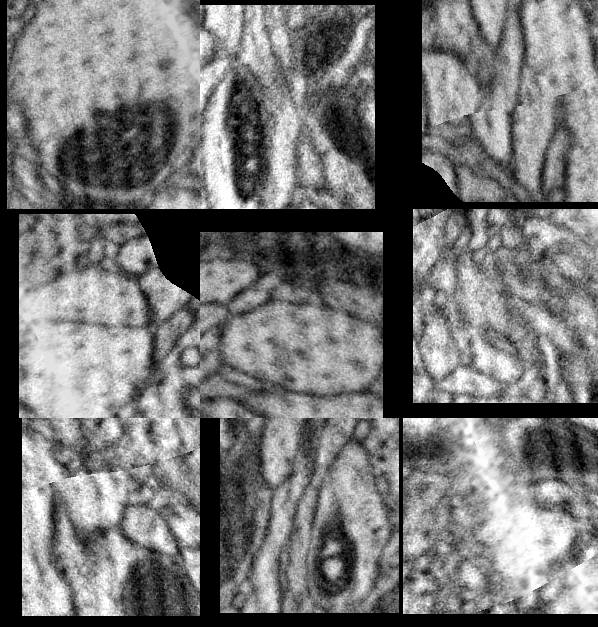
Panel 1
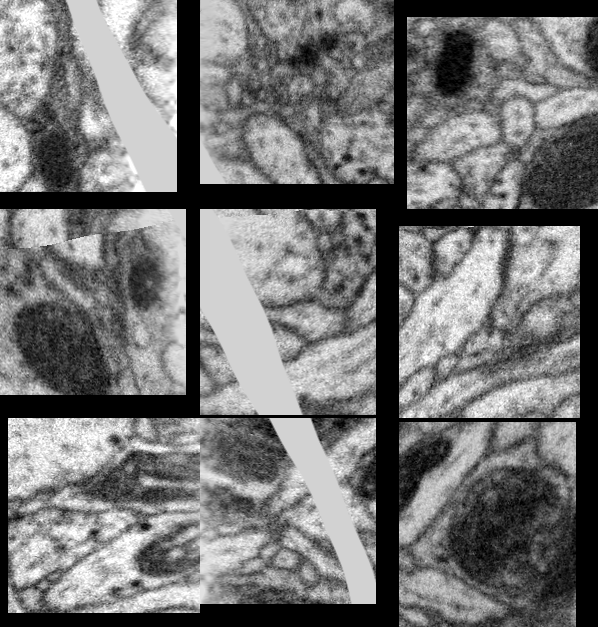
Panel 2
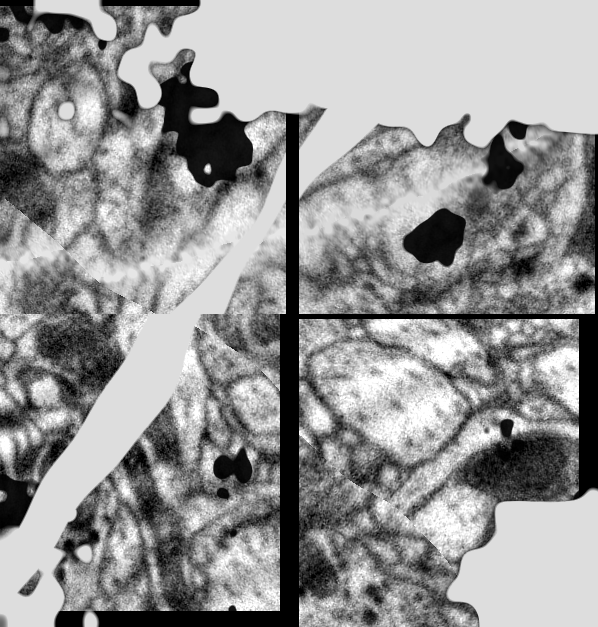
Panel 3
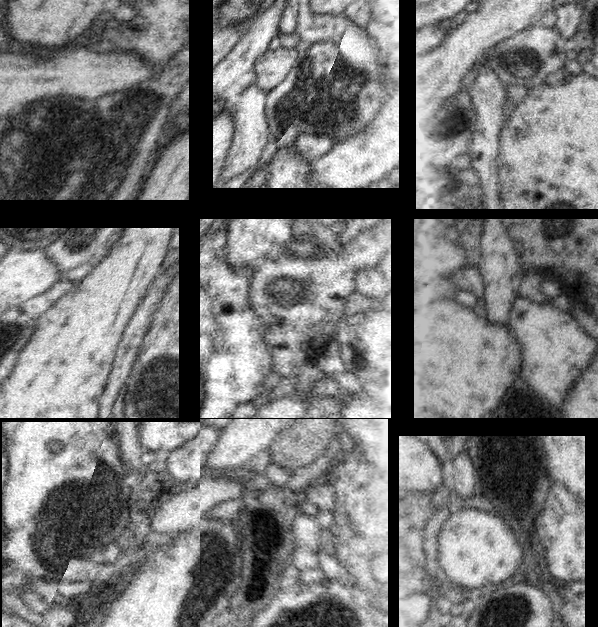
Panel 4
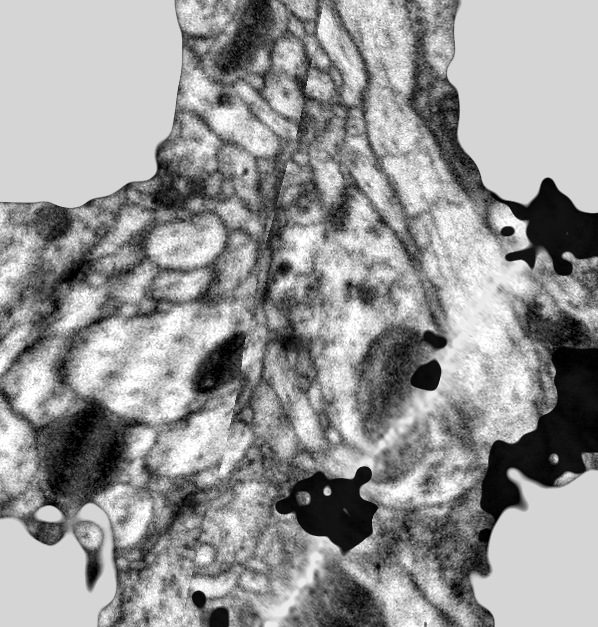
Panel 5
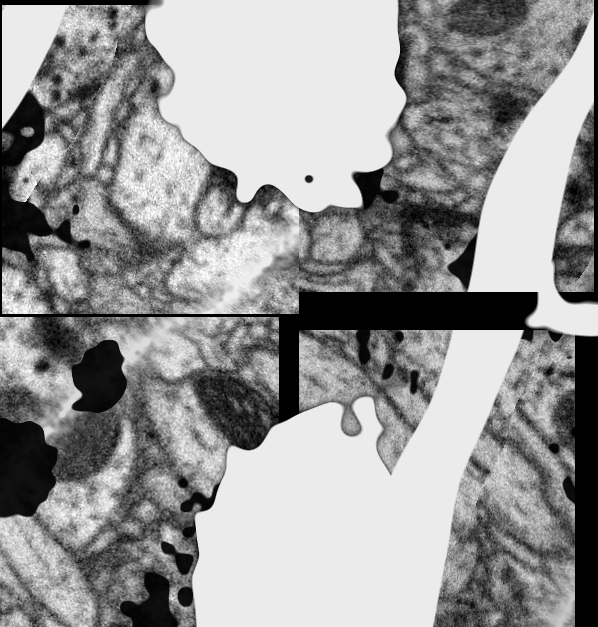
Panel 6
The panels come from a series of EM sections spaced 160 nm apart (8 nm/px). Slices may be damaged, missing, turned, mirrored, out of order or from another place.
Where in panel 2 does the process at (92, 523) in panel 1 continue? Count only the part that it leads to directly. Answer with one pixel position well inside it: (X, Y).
(442, 317)

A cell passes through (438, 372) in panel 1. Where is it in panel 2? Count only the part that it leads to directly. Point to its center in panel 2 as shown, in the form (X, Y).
(470, 130)

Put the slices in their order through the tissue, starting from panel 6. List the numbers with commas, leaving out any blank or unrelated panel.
6, 5, 4, 3, 2, 1

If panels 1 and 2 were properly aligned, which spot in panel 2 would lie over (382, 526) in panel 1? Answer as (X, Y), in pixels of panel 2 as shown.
(157, 518)

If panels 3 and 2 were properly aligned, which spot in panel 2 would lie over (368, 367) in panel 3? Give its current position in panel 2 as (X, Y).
(273, 234)

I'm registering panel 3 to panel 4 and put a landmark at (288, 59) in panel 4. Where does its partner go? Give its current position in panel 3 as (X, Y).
(14, 369)

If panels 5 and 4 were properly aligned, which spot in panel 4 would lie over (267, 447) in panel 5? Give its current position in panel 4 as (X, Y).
(336, 431)

